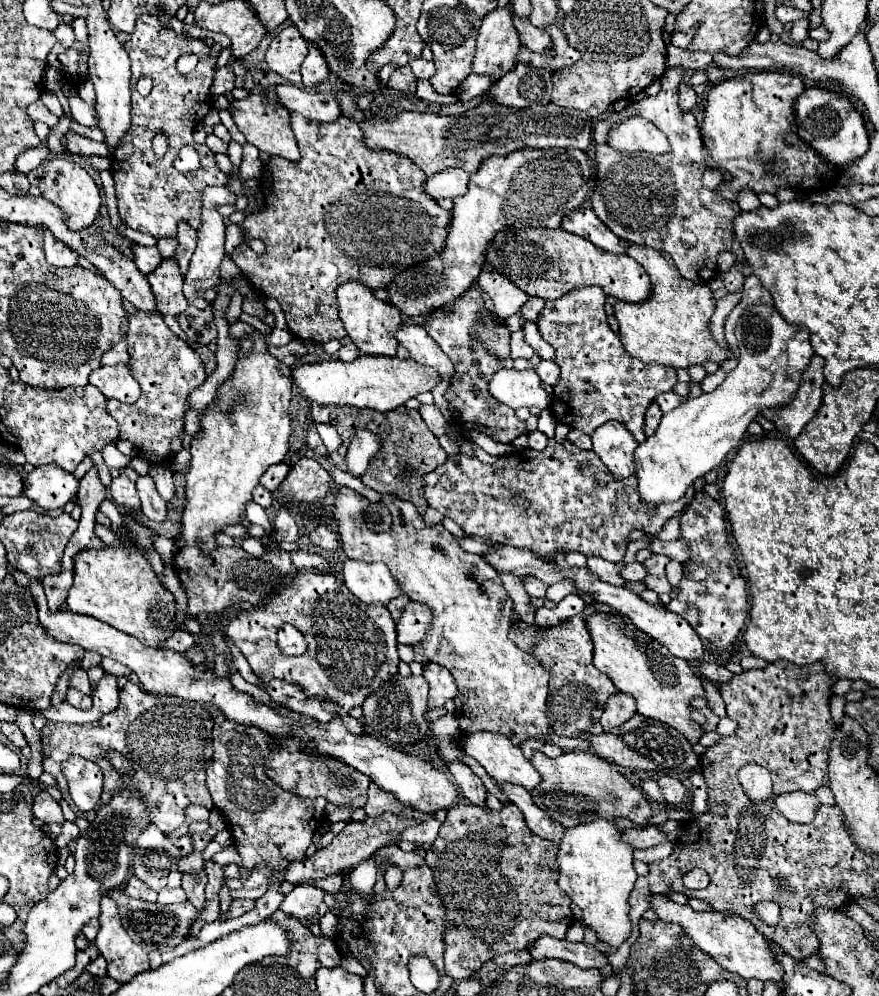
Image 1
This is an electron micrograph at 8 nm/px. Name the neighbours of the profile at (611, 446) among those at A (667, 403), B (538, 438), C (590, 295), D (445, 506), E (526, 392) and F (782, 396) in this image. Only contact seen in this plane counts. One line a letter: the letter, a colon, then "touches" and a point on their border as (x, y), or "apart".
A: apart
B: apart
C: touches (621, 423)
D: touches (607, 467)
E: apart
F: touches (633, 458)

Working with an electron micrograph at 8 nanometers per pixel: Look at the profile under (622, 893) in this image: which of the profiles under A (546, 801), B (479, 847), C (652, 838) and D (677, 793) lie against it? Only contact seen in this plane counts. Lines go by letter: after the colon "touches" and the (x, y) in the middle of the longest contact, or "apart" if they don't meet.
A: touches (591, 820)
B: touches (558, 875)
C: touches (628, 841)
D: apart

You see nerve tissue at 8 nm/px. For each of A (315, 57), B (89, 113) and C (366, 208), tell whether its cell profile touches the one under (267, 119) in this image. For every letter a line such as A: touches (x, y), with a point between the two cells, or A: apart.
A: apart
B: apart
C: touches (296, 142)

